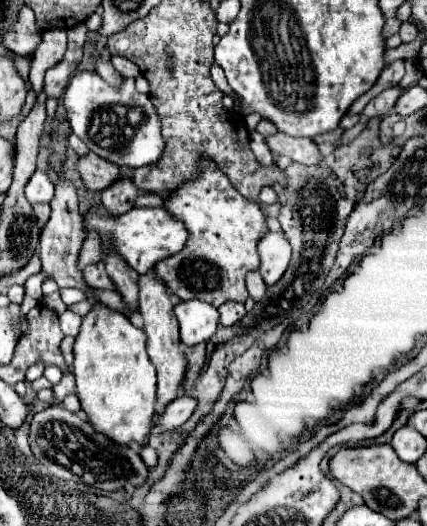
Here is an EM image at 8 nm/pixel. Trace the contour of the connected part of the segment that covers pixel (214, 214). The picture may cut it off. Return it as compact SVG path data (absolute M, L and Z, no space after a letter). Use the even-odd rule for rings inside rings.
M210 159L200 161L200 177L184 183L166 197L166 209L184 221L190 239L180 255L174 255L154 269L154 275L164 281L170 293L182 301L200 299L214 307L226 301L244 303L248 291L244 277L248 271L260 269L258 241L268 233L266 217L254 201L242 197L226 175L218 173L218 167Z

